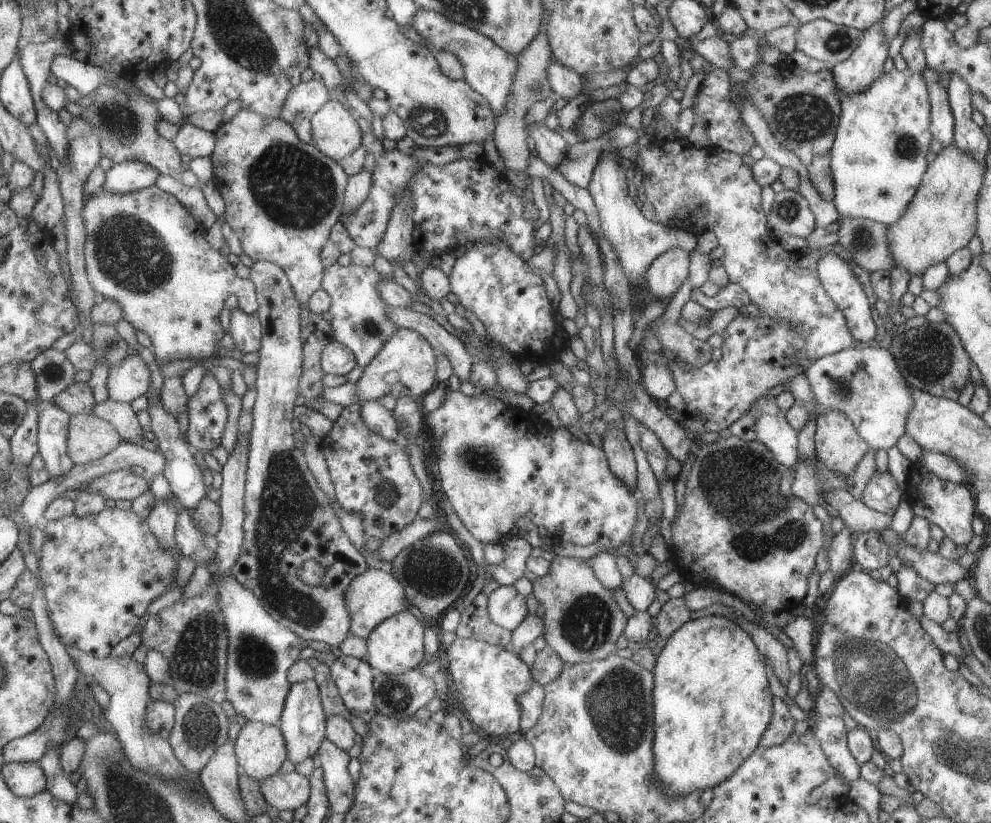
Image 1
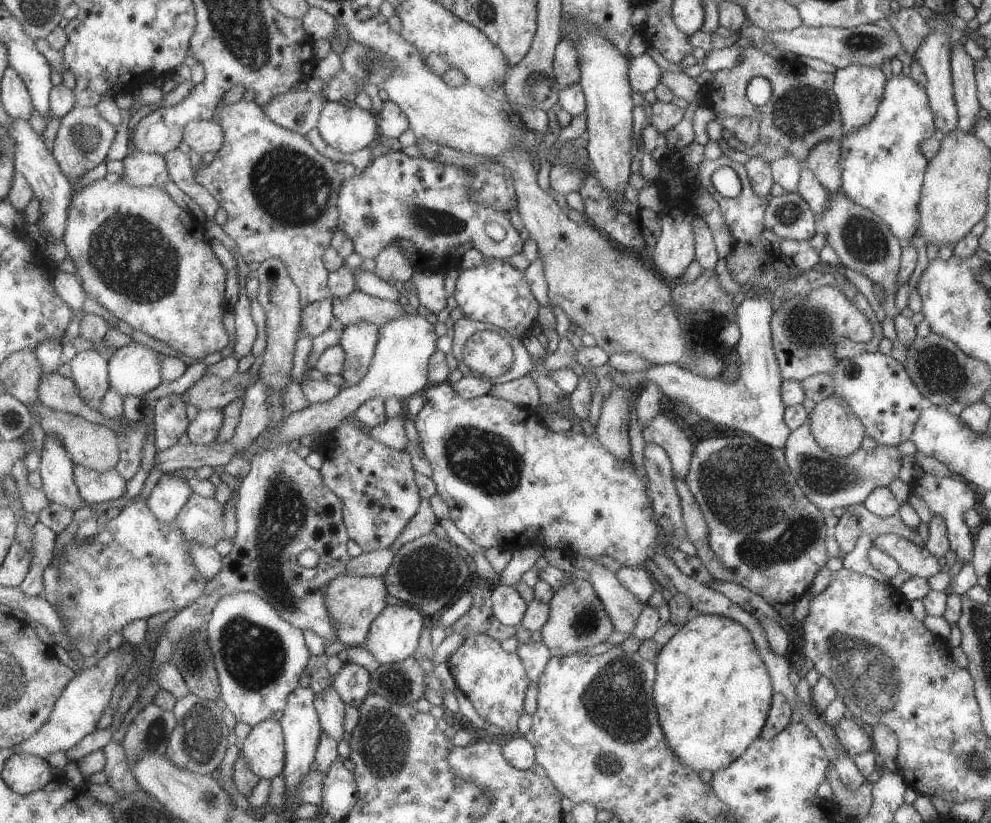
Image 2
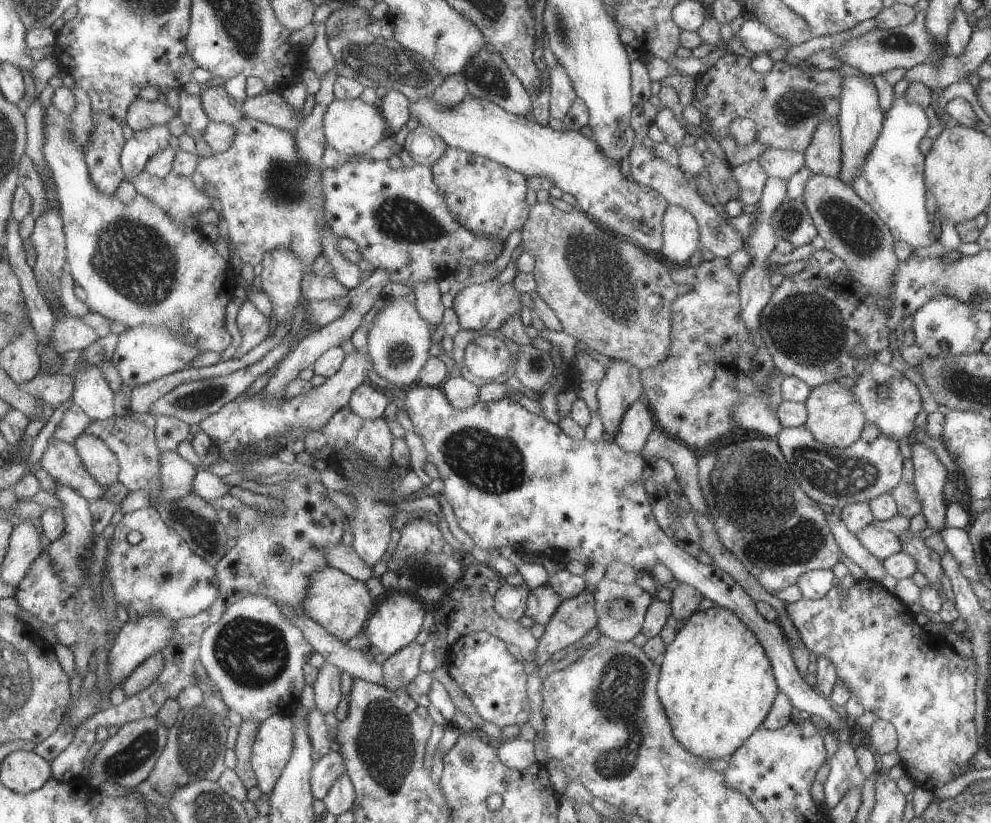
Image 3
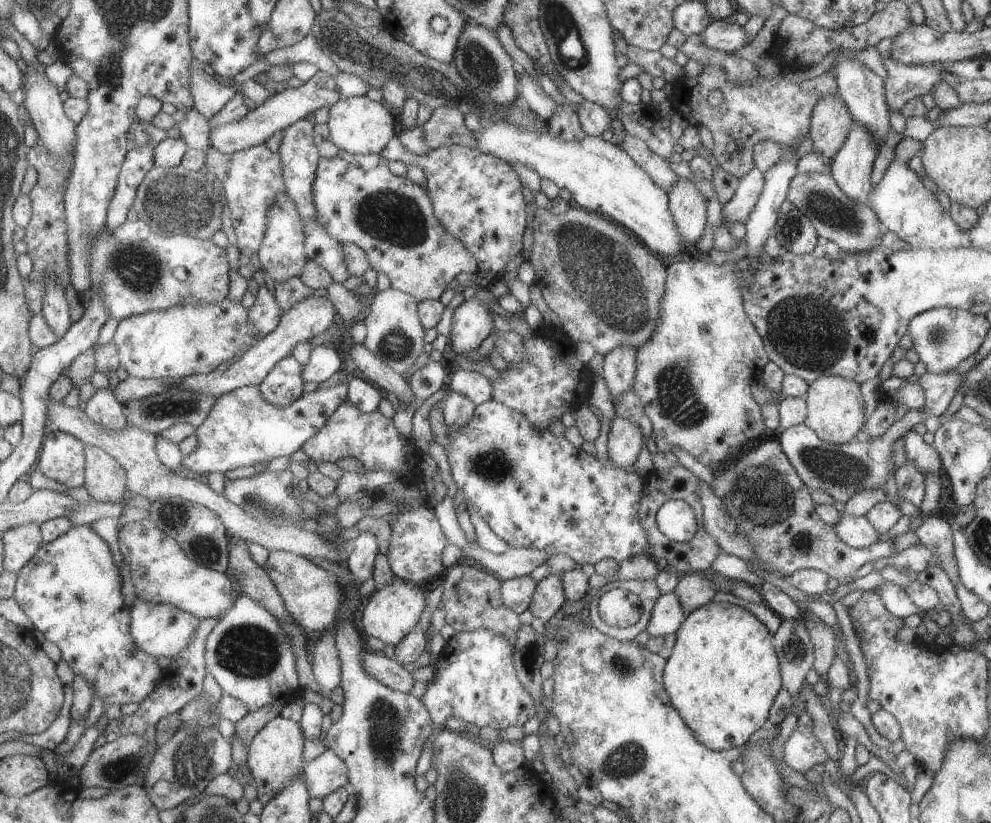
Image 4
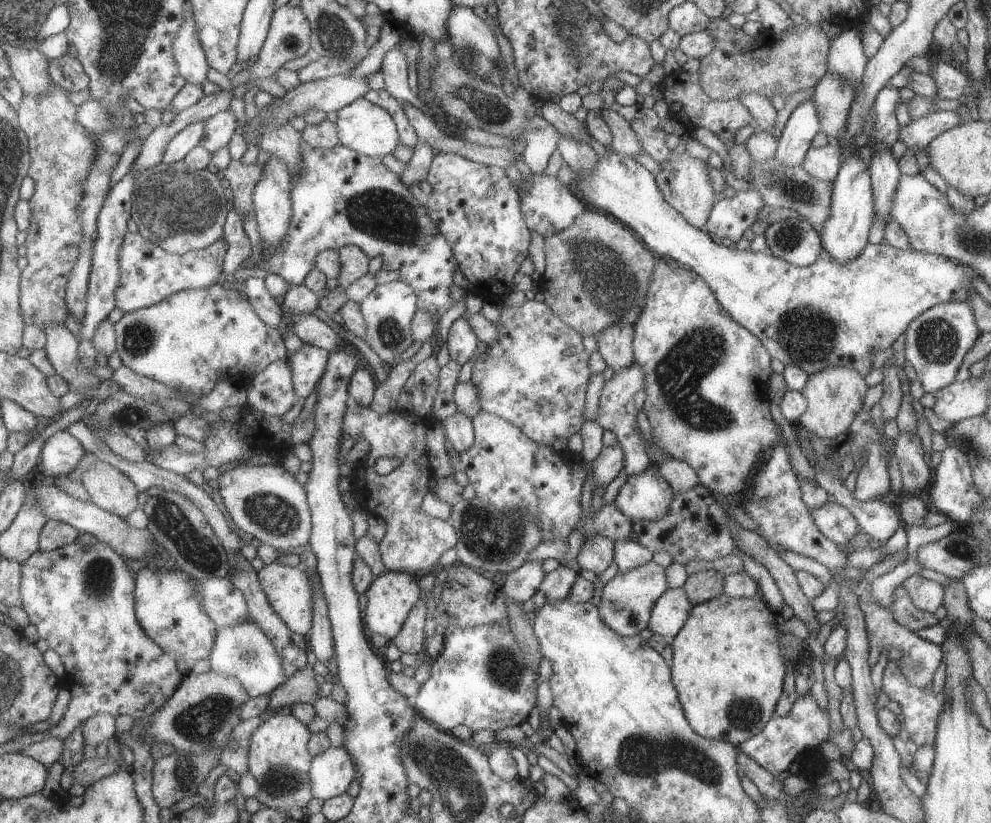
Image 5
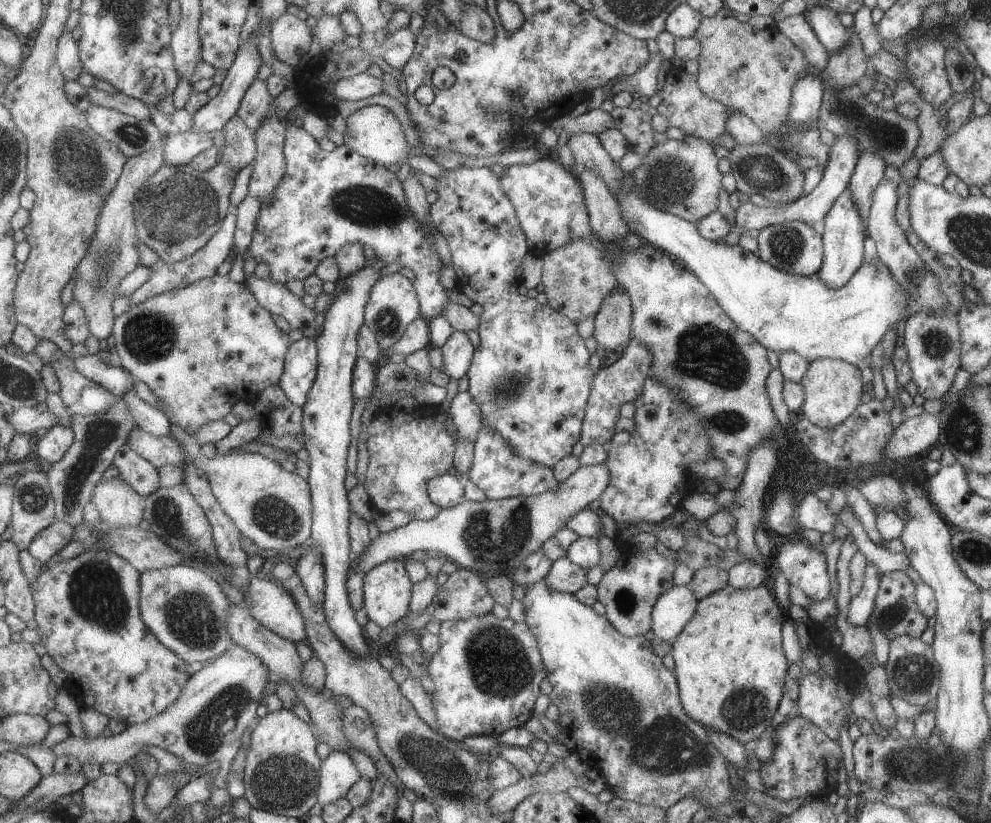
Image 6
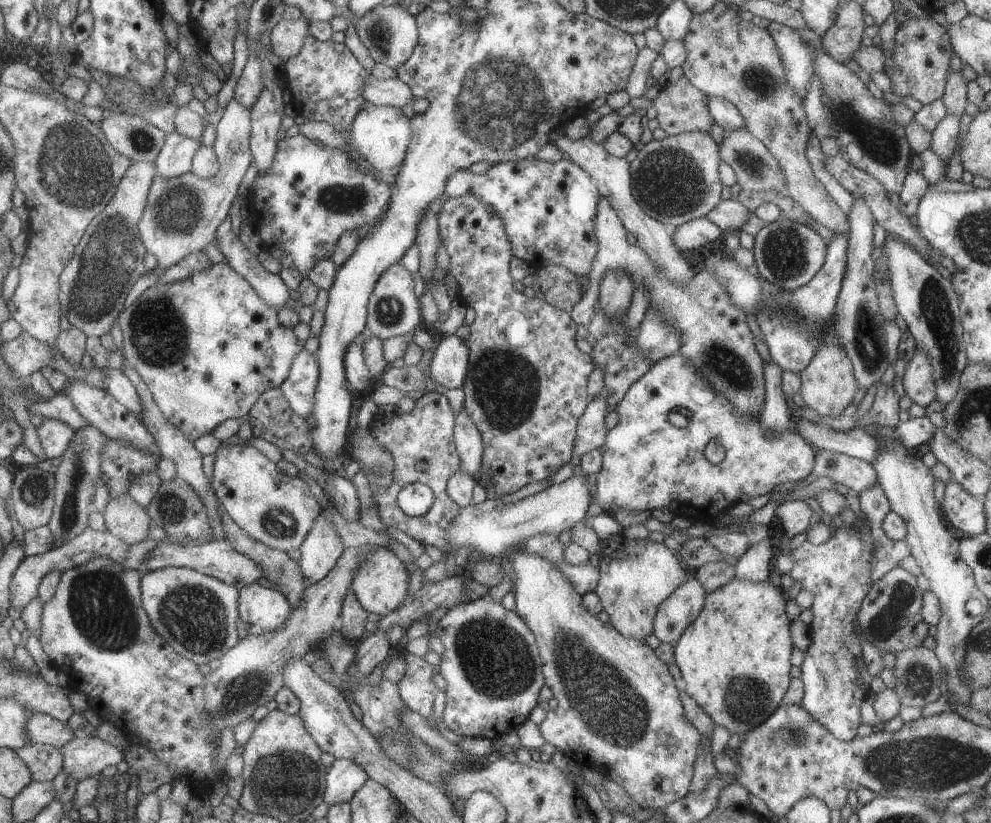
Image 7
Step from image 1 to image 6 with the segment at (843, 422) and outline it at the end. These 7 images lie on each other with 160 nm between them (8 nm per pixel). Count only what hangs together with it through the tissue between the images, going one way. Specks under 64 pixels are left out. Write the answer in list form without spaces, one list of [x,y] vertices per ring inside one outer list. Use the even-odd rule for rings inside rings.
[[[827,357],[813,359],[808,362],[800,383],[804,399],[799,409],[803,412],[803,417],[815,426],[829,428],[843,422],[860,403],[860,369],[844,360]]]

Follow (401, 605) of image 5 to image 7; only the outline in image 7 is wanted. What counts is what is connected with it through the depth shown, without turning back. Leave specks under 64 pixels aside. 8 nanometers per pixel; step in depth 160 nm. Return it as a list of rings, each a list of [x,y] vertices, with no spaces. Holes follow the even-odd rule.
[[[384,546],[375,547],[360,562],[357,576],[353,579],[351,591],[368,612],[383,616],[393,612],[407,596],[407,571],[393,551]]]

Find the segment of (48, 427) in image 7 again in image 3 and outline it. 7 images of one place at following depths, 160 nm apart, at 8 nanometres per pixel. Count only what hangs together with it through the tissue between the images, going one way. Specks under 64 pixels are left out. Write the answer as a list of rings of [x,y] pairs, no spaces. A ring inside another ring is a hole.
[[[52,438],[40,464],[50,474],[52,480],[74,488],[90,501],[101,499],[108,488],[97,482],[97,479],[94,479],[86,469],[80,450],[75,443]]]

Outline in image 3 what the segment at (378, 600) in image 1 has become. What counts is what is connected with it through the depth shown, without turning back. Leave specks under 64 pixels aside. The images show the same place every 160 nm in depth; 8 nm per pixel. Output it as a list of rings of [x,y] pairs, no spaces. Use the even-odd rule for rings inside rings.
[[[324,566],[310,578],[304,610],[333,636],[347,642],[353,636],[357,636],[361,630],[365,631],[370,614],[377,602],[376,598],[371,598],[369,588],[363,583],[334,566]]]

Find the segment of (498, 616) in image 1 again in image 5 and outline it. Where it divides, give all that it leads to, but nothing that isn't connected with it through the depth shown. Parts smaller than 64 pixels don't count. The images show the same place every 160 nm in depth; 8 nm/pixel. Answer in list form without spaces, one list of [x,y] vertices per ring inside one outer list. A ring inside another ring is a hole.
[[[525,562],[507,575],[500,590],[504,598],[521,605],[537,592],[544,577],[540,562]]]

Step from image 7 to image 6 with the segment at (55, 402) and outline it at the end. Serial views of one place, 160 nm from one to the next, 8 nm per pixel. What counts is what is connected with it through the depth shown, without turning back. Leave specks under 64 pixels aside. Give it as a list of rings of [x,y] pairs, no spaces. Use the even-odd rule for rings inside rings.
[[[46,405],[14,409],[7,418],[16,426],[18,432],[33,436],[43,428],[48,430],[60,424],[59,417]]]

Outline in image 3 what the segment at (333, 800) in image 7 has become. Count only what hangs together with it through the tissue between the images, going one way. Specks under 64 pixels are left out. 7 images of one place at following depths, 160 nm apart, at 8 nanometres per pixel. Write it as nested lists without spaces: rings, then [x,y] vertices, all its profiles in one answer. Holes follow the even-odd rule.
[[[340,750],[329,751],[321,757],[312,770],[312,793],[316,799],[324,800],[332,786],[348,772],[344,756]]]

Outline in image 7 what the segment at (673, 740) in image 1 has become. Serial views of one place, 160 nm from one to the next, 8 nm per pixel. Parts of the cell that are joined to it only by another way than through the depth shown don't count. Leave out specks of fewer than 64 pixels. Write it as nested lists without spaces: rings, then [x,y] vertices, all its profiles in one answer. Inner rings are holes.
[[[734,578],[731,582],[713,590],[713,592],[706,593],[703,606],[697,618],[694,618],[693,622],[690,622],[685,627],[679,640],[673,644],[674,662],[680,670],[682,679],[685,681],[684,691],[693,698],[705,714],[711,717],[711,720],[719,731],[726,728],[730,734],[737,733],[741,737],[745,733],[748,733],[754,726],[760,725],[780,705],[781,698],[783,698],[791,680],[789,677],[789,668],[791,668],[789,657],[791,656],[791,648],[794,646],[790,635],[790,621],[785,613],[786,596],[787,594],[782,588],[773,586],[771,582],[751,582]]]

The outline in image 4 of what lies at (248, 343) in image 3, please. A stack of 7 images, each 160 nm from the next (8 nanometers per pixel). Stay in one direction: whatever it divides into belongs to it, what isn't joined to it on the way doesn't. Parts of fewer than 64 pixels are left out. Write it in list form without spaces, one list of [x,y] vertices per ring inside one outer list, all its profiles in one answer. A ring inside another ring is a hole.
[[[266,285],[259,286],[255,303],[250,307],[250,319],[263,336],[266,337],[279,326],[283,313],[274,292]]]

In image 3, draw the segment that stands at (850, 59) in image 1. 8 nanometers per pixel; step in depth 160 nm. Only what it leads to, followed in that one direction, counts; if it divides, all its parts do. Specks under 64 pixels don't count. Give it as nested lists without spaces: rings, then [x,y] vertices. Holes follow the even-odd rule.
[[[860,74],[859,77],[842,76],[840,111],[837,114],[842,153],[837,178],[847,186],[851,187],[853,179],[861,174],[866,154],[869,154],[879,136],[884,119],[881,112],[871,77],[865,74]]]

